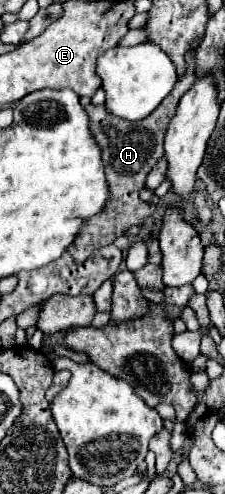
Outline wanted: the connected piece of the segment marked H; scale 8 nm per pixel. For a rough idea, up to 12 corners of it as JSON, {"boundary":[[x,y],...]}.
{"boundary":[[194,51],[171,96],[131,124],[89,104],[111,200],[67,250],[75,262],[143,224],[139,192],[195,80]]}

